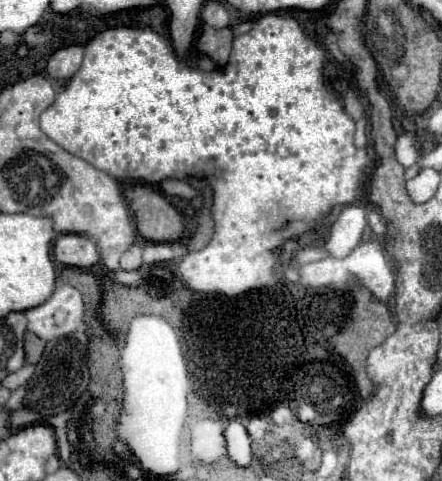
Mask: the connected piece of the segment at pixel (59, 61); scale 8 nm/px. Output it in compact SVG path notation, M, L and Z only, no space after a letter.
M69 45L59 51L55 51L47 63L49 77L61 77L69 79L77 73L77 69L83 63L83 47L81 45Z

